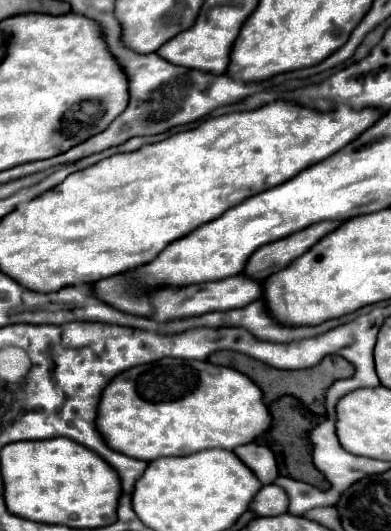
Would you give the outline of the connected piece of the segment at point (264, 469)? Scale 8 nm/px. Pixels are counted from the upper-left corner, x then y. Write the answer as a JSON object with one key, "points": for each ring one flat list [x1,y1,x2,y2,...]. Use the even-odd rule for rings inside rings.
{"points":[[250,442,250,444,238,446,234,450,234,454,254,472,254,476,262,484,270,484,278,476,276,460,274,460,274,454,270,452,270,448,266,448,262,444,256,444,256,442]]}

